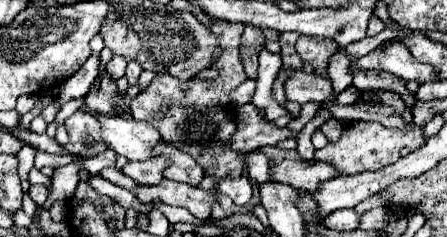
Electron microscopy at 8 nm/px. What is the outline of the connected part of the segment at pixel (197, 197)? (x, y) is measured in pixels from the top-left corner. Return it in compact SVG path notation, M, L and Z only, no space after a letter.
M162 180L158 186L140 186L138 188L138 200L142 204L150 204L152 200L160 198L164 204L182 206L188 208L196 218L210 218L212 206L218 202L218 196L214 190L194 188L188 184L178 184L172 180Z

